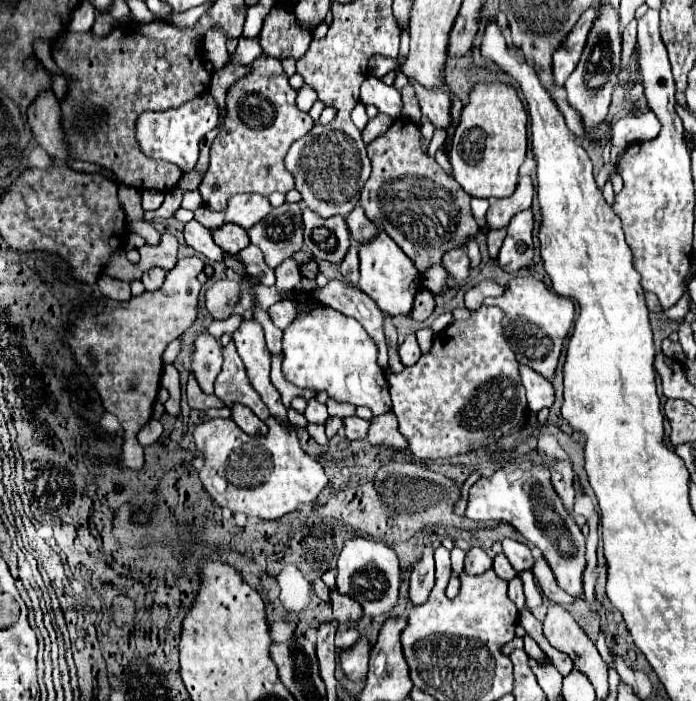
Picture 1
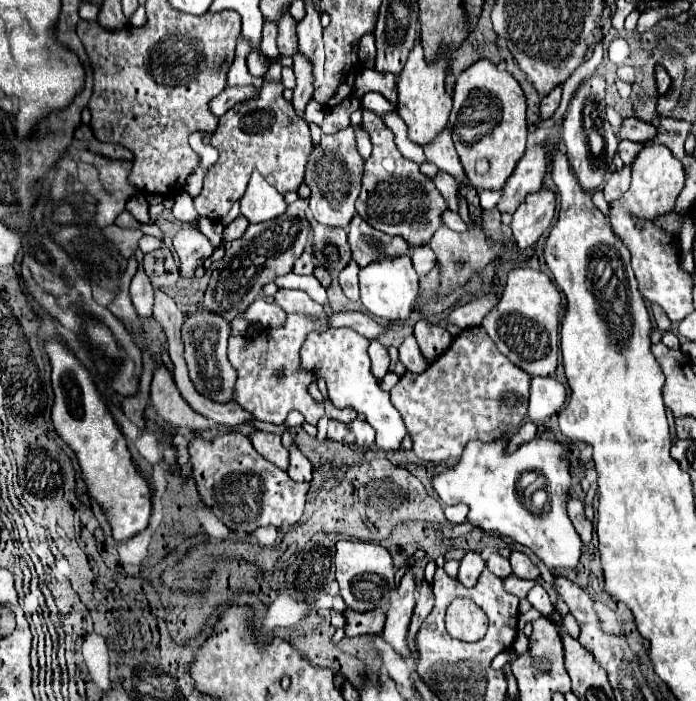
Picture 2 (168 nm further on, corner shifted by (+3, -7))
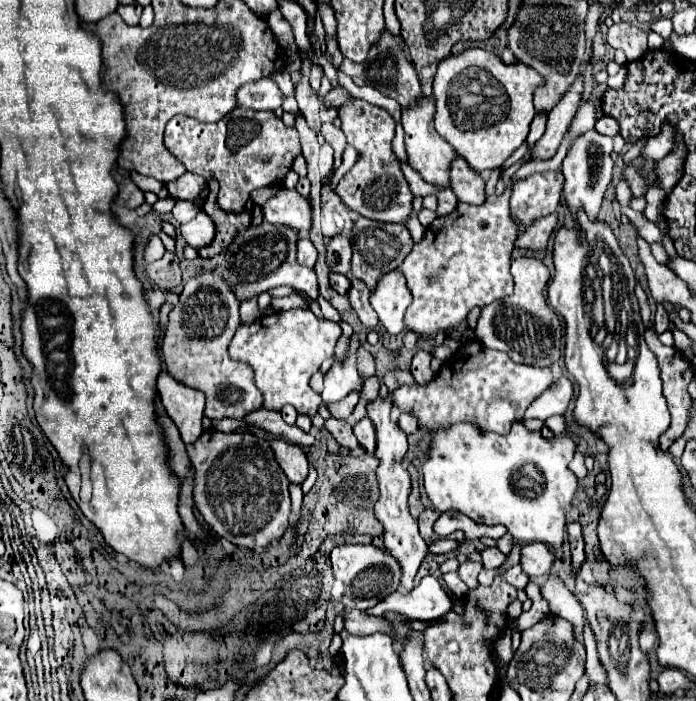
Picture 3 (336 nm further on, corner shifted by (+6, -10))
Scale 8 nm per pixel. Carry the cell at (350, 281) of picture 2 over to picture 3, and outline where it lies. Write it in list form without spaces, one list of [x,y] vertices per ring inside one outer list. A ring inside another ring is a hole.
[[[351,278],[351,288],[347,292],[347,298],[351,302],[351,306],[355,308],[359,320],[363,322],[363,326],[367,328],[375,328],[379,324],[377,314],[373,312],[371,304],[369,304],[369,288],[365,284],[361,284],[361,280]]]

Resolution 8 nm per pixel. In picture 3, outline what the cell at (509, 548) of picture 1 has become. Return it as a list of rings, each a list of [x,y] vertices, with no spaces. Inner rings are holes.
[[[527,544],[521,548],[519,564],[529,578],[549,574],[549,568],[553,564],[553,552],[545,544]]]

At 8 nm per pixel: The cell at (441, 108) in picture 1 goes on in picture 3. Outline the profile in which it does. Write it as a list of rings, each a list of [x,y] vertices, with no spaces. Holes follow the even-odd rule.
[[[457,156],[449,168],[449,180],[451,180],[451,190],[455,192],[459,202],[467,204],[483,204],[487,194],[485,194],[485,182],[483,178],[469,168],[469,164]]]

